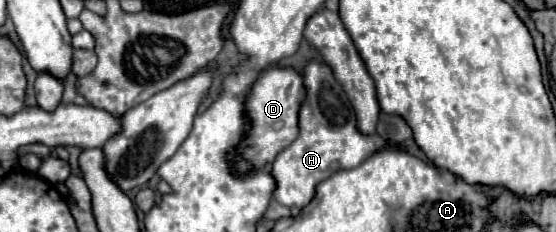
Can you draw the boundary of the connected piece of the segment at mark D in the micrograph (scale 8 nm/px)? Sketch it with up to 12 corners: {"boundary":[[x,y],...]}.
{"boundary":[[269,67],[247,95],[239,153],[271,165],[299,135],[305,83]]}

